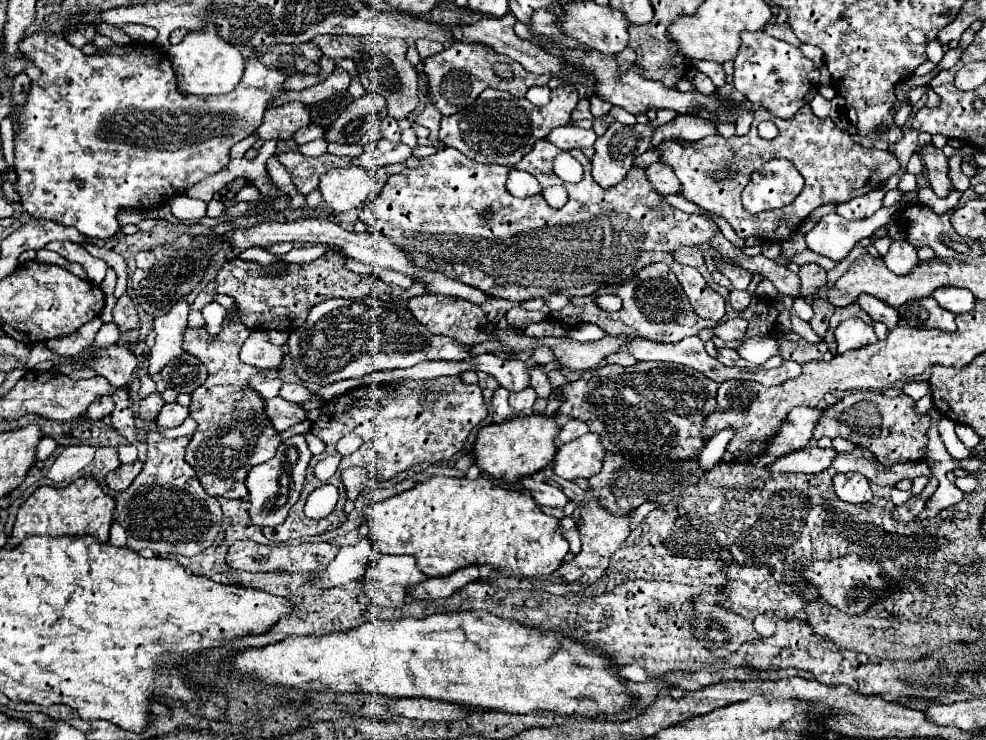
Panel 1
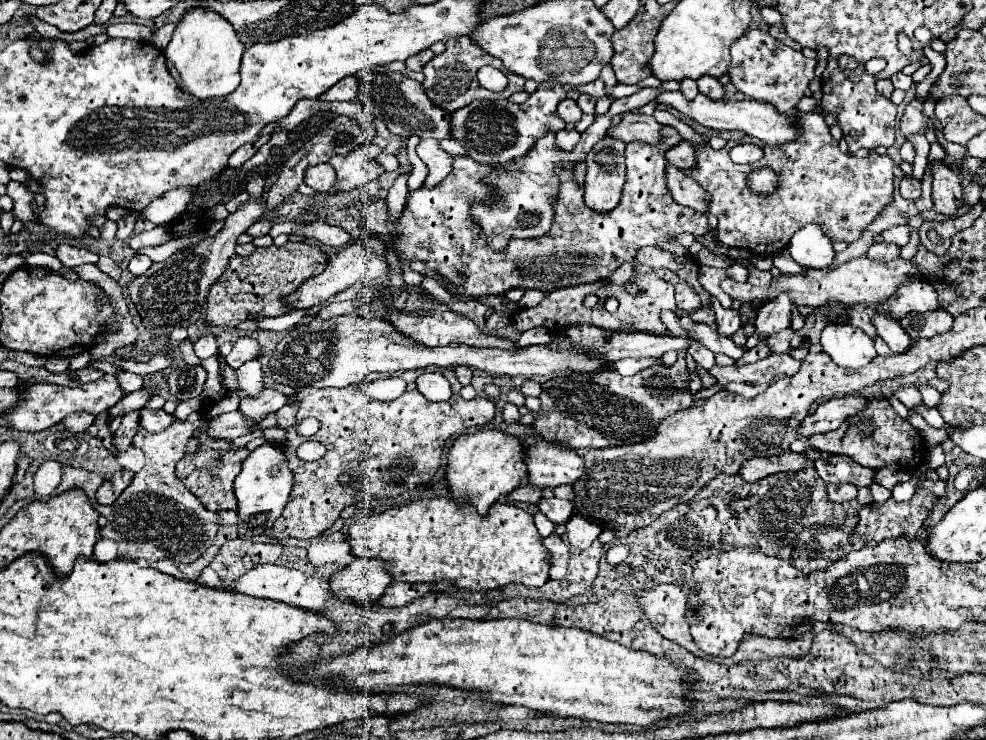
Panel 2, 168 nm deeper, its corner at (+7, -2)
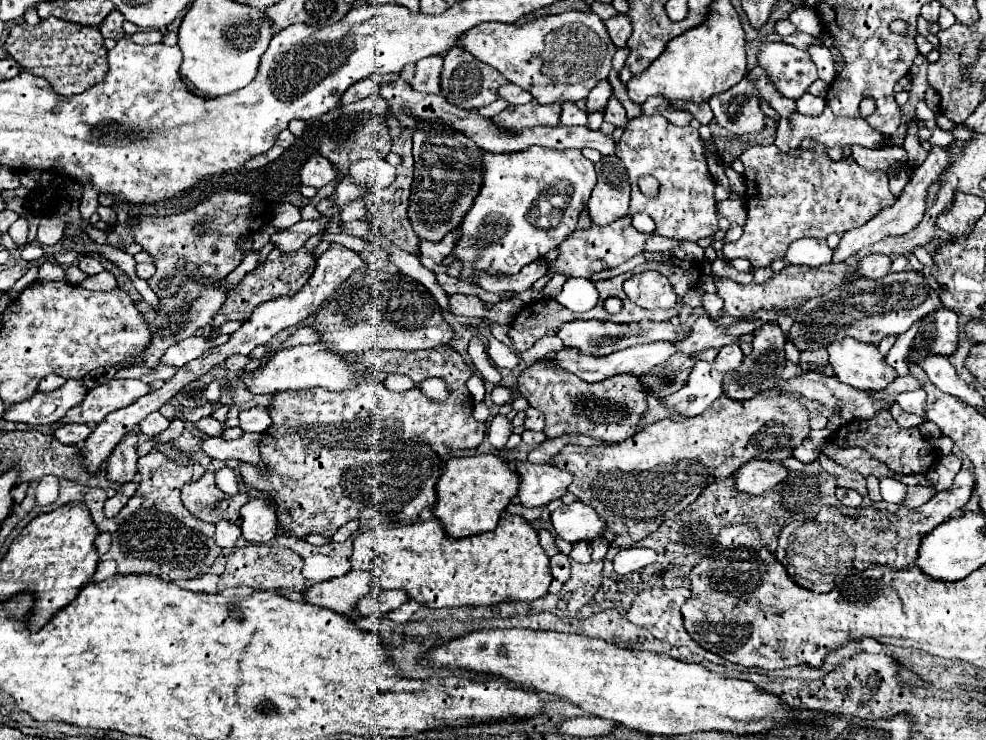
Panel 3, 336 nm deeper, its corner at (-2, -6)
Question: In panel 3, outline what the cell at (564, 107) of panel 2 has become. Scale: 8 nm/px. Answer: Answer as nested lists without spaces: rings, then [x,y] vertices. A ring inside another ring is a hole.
[[[563,103],[561,125],[587,125],[587,113],[581,111],[575,103]]]

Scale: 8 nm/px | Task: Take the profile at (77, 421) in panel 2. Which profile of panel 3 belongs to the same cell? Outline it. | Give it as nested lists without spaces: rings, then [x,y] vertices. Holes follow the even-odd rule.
[[[69,423],[69,425],[61,425],[55,431],[55,437],[65,443],[65,445],[77,445],[83,443],[89,435],[93,433],[93,429],[89,425],[79,425],[79,423]]]

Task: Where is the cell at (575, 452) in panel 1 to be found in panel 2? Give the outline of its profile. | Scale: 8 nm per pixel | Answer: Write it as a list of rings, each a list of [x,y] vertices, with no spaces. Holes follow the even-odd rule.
[[[538,441],[528,447],[524,453],[524,463],[528,467],[530,485],[538,489],[574,485],[584,473],[584,461],[576,451],[548,441]]]

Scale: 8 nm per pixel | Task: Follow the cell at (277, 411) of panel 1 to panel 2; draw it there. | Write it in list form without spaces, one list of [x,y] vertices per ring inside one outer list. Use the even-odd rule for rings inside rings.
[[[232,411],[232,413],[212,417],[208,421],[208,437],[212,437],[212,439],[236,439],[240,435],[252,433],[254,427],[256,425],[250,419],[246,419],[238,411]]]

